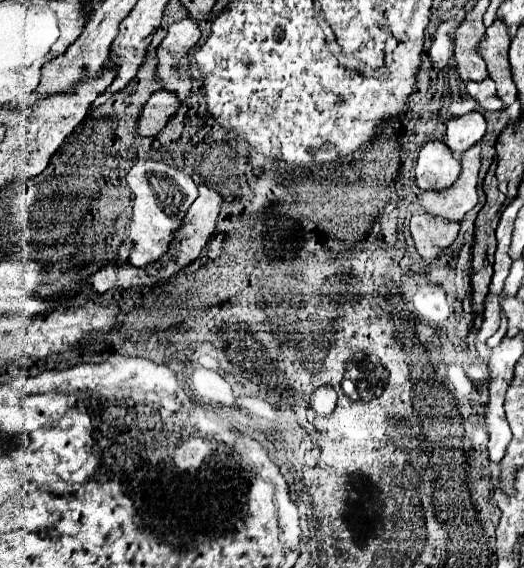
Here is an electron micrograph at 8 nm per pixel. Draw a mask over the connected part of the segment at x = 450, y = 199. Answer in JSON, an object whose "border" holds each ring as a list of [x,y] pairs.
{"border":[[[480,143],[462,155],[462,171],[454,187],[446,191],[424,191],[420,207],[436,217],[462,221],[462,217],[478,203],[478,171],[480,171]]]}

